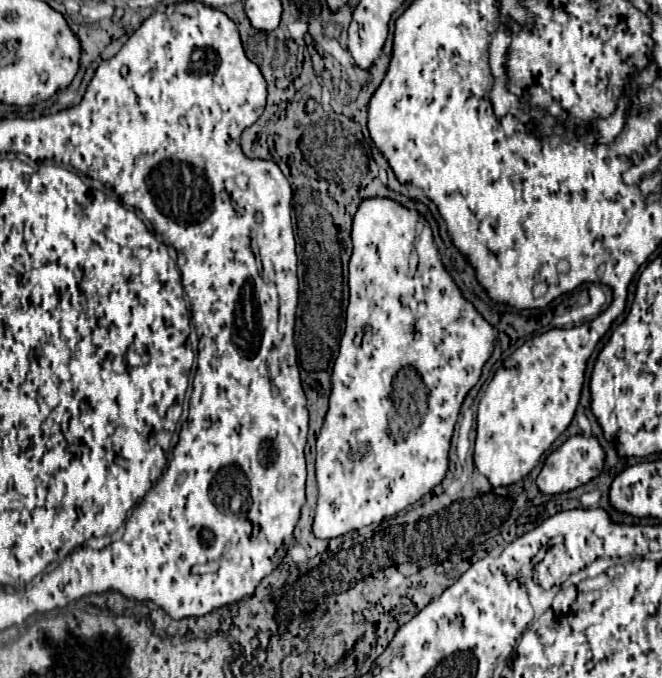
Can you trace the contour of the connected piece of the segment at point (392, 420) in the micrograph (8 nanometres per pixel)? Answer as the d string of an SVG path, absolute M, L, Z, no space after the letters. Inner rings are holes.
M364 198L364 202L360 202L352 220L348 286L350 304L346 310L346 334L352 332L354 336L364 330L364 336L360 344L354 340L340 342L340 354L330 378L330 406L316 440L318 499L314 536L322 540L382 522L386 516L396 516L406 506L422 500L424 494L444 480L448 472L450 440L460 406L466 394L480 380L482 368L498 342L496 328L474 308L472 302L464 298L454 278L446 272L438 256L430 224L422 220L420 212L404 208L396 200ZM412 252L418 256L414 268L410 268ZM392 438L396 442L406 440L406 446L396 446Z

